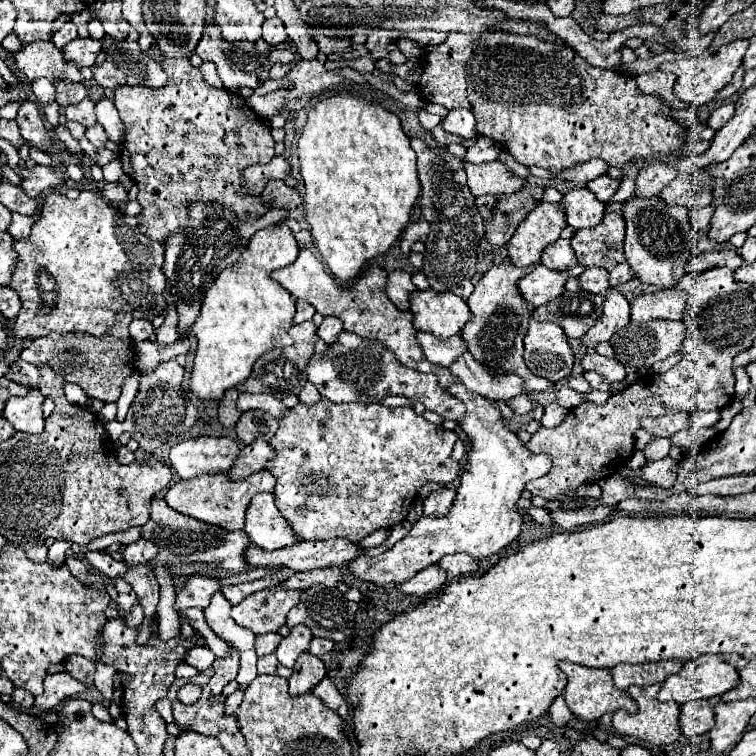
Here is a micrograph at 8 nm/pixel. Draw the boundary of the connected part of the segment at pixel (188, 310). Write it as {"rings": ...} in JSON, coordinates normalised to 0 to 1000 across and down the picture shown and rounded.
{"rings":[[[253,270],[253,275],[250,275],[250,299],[242,307],[234,307],[231,312],[226,312],[221,317],[218,349],[216,349],[216,360],[218,360],[218,365],[226,376],[226,389],[231,394],[231,405],[234,405],[234,413],[237,413],[237,437],[239,439],[247,439],[255,431],[255,426],[263,418],[266,397],[269,397],[271,386],[276,384],[279,373],[300,352],[306,352],[316,341],[316,336],[327,325],[329,315],[340,304],[353,302],[358,296],[369,296],[380,288],[382,288],[380,278],[361,275],[348,288],[337,291],[335,296],[327,296],[327,294],[319,294],[306,278],[300,278],[290,270],[282,270],[282,272]]]}

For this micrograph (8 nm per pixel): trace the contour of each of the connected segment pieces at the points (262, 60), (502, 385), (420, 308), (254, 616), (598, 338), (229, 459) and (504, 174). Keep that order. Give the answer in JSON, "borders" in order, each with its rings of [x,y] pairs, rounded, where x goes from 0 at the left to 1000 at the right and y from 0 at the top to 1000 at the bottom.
{"borders":[[[[274,32],[271,34],[271,42],[269,42],[269,50],[266,56],[261,58],[258,69],[269,77],[269,79],[276,79],[276,82],[284,82],[287,85],[287,95],[295,106],[295,114],[300,119],[313,119],[321,116],[321,114],[329,114],[329,116],[340,116],[345,106],[353,106],[356,103],[356,79],[340,69],[337,58],[327,58],[327,56],[316,56],[316,58],[306,58],[300,53],[295,53],[290,37],[284,37],[284,32]]],[[[620,466],[607,471],[607,476],[594,484],[594,489],[618,511],[618,516],[649,529],[673,529],[684,521],[692,521],[692,505],[687,497],[655,497],[644,492],[644,487],[636,484]]],[[[573,381],[544,389],[544,415],[549,437],[570,439],[578,447],[607,442],[615,426],[623,423],[623,410],[612,394],[599,386],[575,386]]],[[[372,775],[351,778],[308,802],[306,817],[335,839],[366,836],[377,825],[380,810],[396,796],[396,786],[396,780],[377,780]]],[[[808,381],[806,392],[800,397],[800,405],[798,405],[798,418],[769,447],[769,458],[779,468],[787,466],[787,460],[790,460],[792,452],[806,452],[806,447],[816,437],[821,437],[829,426],[832,426],[832,399],[829,399],[829,394],[821,386],[816,386],[816,384]]],[[[263,577],[247,579],[226,593],[226,616],[237,632],[261,632],[266,627],[300,624],[316,601],[311,582]]],[[[660,212],[644,214],[644,217],[615,217],[615,230],[626,259],[676,257],[676,254],[687,254],[687,249],[697,243],[694,235],[681,233]]]]}

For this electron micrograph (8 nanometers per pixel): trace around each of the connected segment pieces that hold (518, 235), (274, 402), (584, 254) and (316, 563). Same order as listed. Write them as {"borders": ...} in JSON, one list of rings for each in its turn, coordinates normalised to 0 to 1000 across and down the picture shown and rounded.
{"borders":[[[[716,267],[671,320],[673,344],[689,354],[710,349],[718,328],[739,315],[747,296],[747,283],[739,278],[739,270]]],[[[327,519],[316,521],[316,526],[313,526],[313,542],[316,545],[351,542],[364,556],[372,556],[377,550],[377,545],[380,545],[374,532],[366,529],[364,524],[358,524],[358,521],[327,521]]],[[[803,270],[800,275],[800,288],[792,299],[787,302],[774,302],[763,304],[755,315],[755,328],[763,336],[763,347],[769,352],[795,352],[806,360],[806,373],[808,378],[824,376],[835,368],[840,368],[840,360],[829,349],[824,339],[824,315],[827,315],[827,288],[824,288],[824,270]]],[[[446,712],[446,714],[406,714],[361,730],[329,720],[321,735],[329,749],[351,749],[351,751],[377,749],[390,757],[398,757],[398,754],[417,754],[433,749],[456,749],[464,741],[470,741],[475,733],[478,725],[470,717]]]]}

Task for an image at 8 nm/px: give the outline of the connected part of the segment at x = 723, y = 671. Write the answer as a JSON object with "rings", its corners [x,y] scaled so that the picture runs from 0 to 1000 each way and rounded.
{"rings":[[[917,870],[903,878],[903,884],[882,894],[872,913],[874,929],[911,929],[911,926],[927,926],[927,923],[943,923],[954,921],[964,910],[975,907],[978,889],[970,878],[962,878],[951,870]]]}

